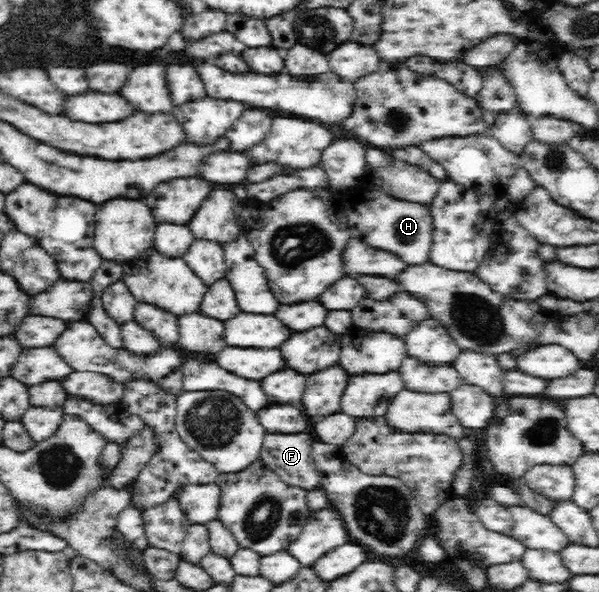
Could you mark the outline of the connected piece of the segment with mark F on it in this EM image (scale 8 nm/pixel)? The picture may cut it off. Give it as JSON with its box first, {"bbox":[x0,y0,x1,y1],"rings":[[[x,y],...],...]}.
{"bbox":[260,432,321,491],"rings":[[[268,432],[264,439],[260,459],[266,463],[267,467],[272,467],[285,484],[301,487],[307,491],[317,489],[321,485],[321,477],[315,460],[312,458],[311,441],[312,438],[305,432],[296,434]]]}

